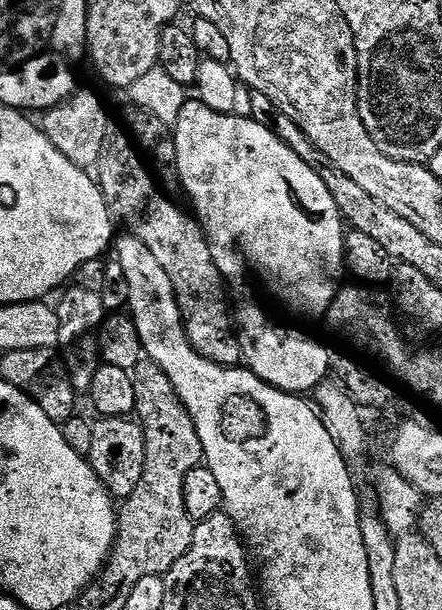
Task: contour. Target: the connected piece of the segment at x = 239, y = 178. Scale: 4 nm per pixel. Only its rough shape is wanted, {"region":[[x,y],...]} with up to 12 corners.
{"region":[[188,101],[183,194],[216,268],[264,300],[242,359],[303,396],[329,374],[346,224],[258,120]]}

